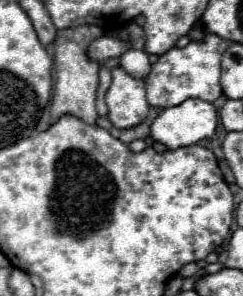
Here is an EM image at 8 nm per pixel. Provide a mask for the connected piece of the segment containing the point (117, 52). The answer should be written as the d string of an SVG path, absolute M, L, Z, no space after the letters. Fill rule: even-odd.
M100 37L100 39L92 41L86 55L92 61L106 61L110 57L120 57L128 47L130 47L128 43L124 43L124 41L116 39L116 37Z

